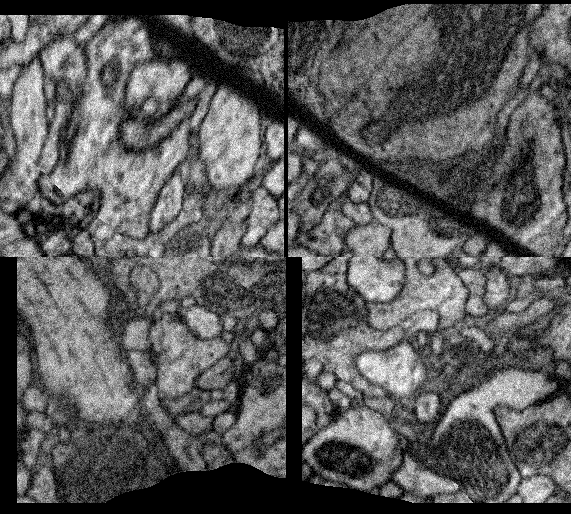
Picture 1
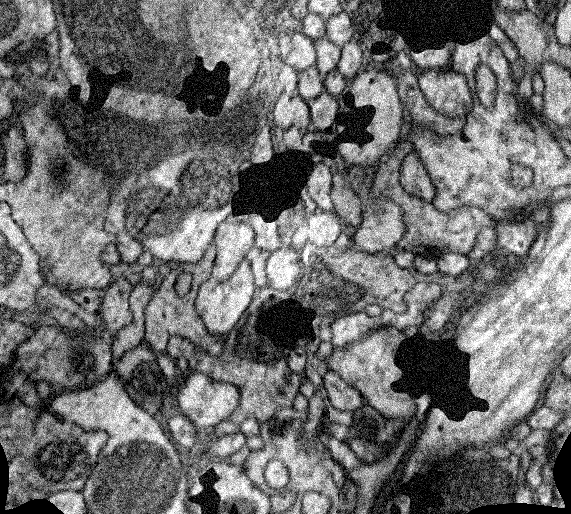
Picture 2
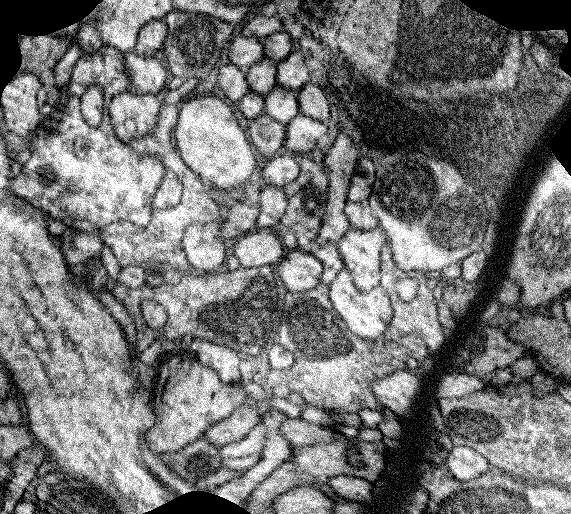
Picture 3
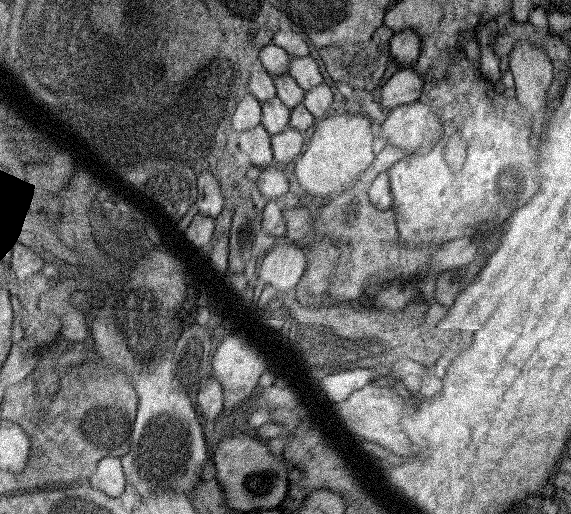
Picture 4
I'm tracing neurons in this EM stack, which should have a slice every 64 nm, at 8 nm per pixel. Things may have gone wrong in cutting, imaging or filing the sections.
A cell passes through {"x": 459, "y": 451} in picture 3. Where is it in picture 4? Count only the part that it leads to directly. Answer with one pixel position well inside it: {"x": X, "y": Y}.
{"x": 110, "y": 477}

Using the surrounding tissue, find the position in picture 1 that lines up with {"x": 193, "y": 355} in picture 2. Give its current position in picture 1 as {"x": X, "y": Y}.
{"x": 409, "y": 324}

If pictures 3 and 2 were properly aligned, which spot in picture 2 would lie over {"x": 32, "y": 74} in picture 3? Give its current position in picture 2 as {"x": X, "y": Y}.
{"x": 542, "y": 57}

